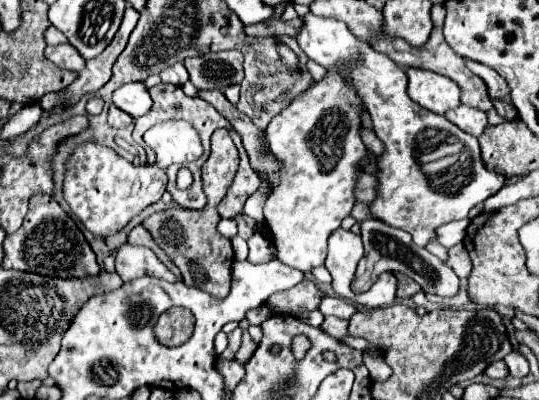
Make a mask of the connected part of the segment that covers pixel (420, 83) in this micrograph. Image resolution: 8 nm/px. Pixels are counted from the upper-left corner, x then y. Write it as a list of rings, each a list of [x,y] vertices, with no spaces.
[[[406,68],[406,74],[408,96],[422,108],[444,114],[460,104],[460,88],[450,78],[420,68]]]

